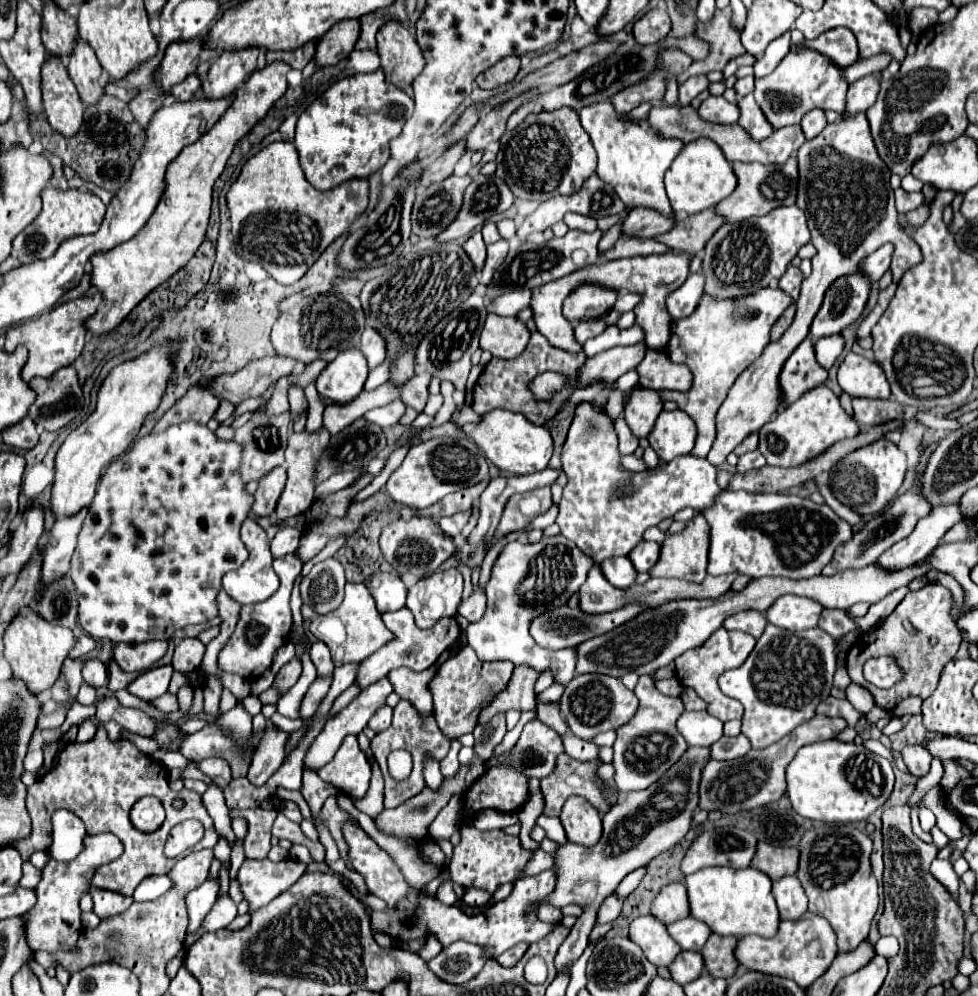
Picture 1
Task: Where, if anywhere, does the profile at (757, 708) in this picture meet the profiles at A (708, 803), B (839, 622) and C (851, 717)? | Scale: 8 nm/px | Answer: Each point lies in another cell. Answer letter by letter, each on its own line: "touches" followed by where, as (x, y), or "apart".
A: touches (784, 736)
B: touches (827, 633)
C: touches (820, 702)

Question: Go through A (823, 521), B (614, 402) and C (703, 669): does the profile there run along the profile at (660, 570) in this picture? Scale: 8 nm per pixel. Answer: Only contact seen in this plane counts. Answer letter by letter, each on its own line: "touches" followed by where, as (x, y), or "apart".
A: touches (709, 540)
B: apart
C: apart

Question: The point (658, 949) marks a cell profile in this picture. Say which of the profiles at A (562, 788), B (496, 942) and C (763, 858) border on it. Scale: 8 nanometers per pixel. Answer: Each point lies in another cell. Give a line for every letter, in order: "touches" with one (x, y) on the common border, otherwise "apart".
A: apart
B: apart
C: apart

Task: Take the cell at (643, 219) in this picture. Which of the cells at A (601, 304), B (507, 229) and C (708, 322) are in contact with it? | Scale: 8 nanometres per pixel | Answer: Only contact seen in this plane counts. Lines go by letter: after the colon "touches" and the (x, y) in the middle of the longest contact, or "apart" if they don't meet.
A: apart
B: apart
C: apart

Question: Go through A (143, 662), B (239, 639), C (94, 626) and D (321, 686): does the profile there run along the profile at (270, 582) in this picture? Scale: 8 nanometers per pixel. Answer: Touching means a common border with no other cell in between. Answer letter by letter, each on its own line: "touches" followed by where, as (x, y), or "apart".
A: apart
B: touches (274, 591)
C: touches (246, 550)
D: apart

